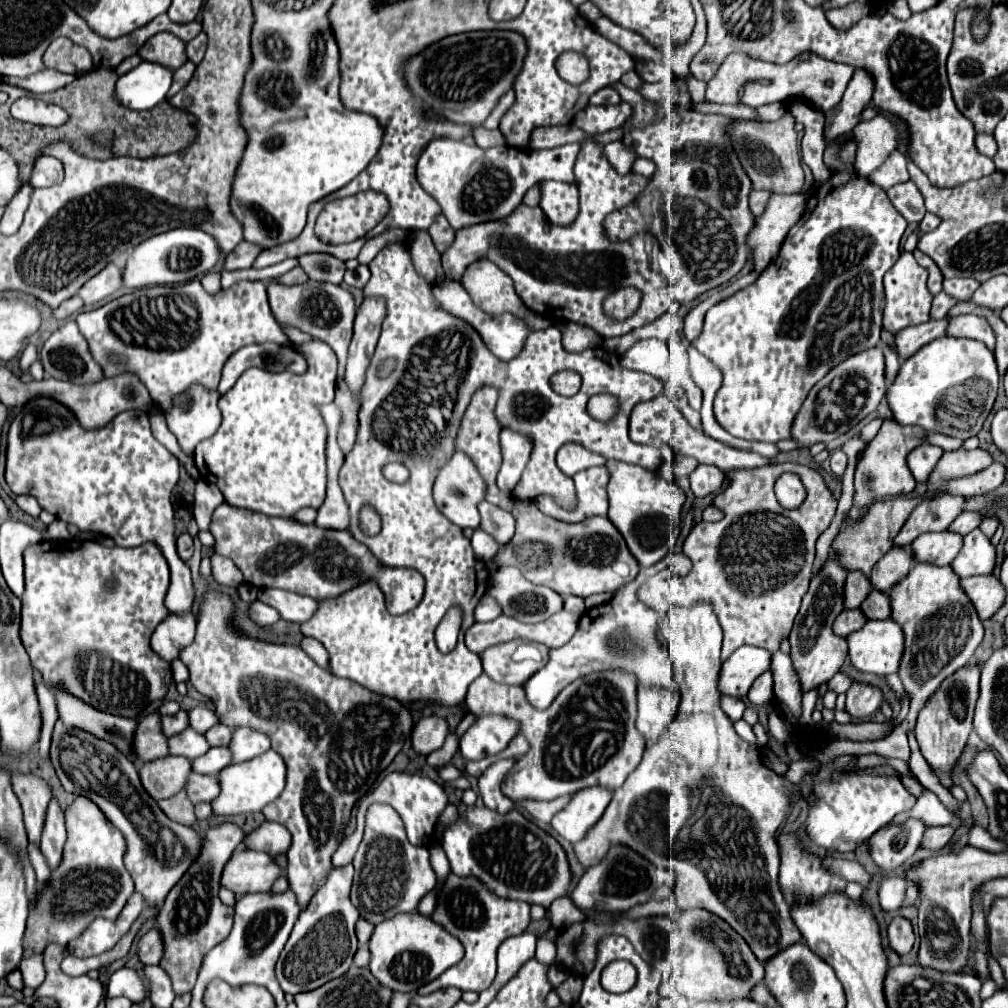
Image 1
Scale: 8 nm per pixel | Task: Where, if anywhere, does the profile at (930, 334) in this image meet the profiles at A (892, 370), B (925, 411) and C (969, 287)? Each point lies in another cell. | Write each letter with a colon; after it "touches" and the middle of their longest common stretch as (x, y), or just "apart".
A: touches (897, 355)
B: touches (923, 346)
C: apart

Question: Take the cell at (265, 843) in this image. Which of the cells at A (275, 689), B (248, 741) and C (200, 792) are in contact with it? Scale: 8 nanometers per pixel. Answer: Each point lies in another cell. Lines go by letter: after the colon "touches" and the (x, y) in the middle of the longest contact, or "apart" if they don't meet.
A: touches (287, 830)
B: apart
C: apart

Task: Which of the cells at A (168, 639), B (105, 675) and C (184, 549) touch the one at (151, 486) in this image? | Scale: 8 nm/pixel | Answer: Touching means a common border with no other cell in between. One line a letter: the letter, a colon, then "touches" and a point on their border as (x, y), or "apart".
A: touches (180, 612)
B: touches (163, 558)
C: touches (177, 552)

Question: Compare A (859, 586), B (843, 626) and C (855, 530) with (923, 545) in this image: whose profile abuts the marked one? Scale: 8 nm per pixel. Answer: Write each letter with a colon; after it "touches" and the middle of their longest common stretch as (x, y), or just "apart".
A: apart
B: apart
C: apart

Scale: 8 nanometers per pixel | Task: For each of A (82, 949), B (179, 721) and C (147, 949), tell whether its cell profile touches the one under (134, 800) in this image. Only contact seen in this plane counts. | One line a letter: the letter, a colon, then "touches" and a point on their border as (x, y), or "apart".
A: touches (141, 896)
B: apart
C: apart

